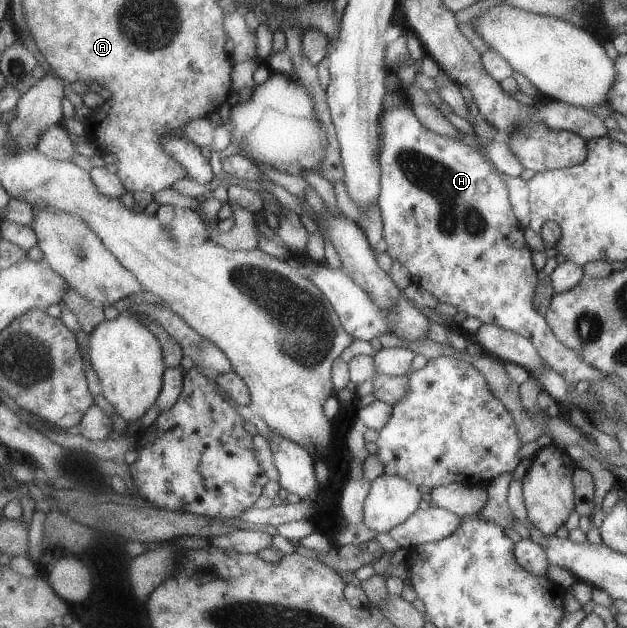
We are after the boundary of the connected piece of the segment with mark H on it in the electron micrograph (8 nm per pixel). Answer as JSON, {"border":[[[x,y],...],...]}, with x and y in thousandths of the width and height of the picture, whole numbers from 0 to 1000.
{"border":[[[628,169],[611,175],[604,189],[604,202],[608,205],[608,237],[604,240],[608,306],[601,325],[608,333],[611,349],[611,376],[617,390],[616,400],[627,414],[638,417],[652,432],[659,451],[675,457],[679,463],[686,463],[702,481],[726,489],[730,497],[743,498],[745,505],[759,505],[770,516],[791,516],[833,537],[842,538],[855,551],[861,568],[864,568],[869,578],[887,591],[887,594],[892,594],[906,611],[922,610],[922,607],[928,605],[946,608],[963,602],[965,597],[959,591],[939,583],[930,572],[925,572],[925,567],[917,559],[912,559],[895,543],[890,543],[877,519],[871,514],[869,503],[861,502],[853,494],[850,476],[853,475],[853,463],[860,447],[858,432],[848,417],[848,400],[842,395],[839,382],[836,382],[836,361],[820,342],[817,325],[812,318],[812,301],[804,283],[799,280],[799,272],[793,271],[789,263],[778,252],[774,252],[774,247],[766,239],[754,236],[743,225],[716,220],[676,202],[656,170]]]}

